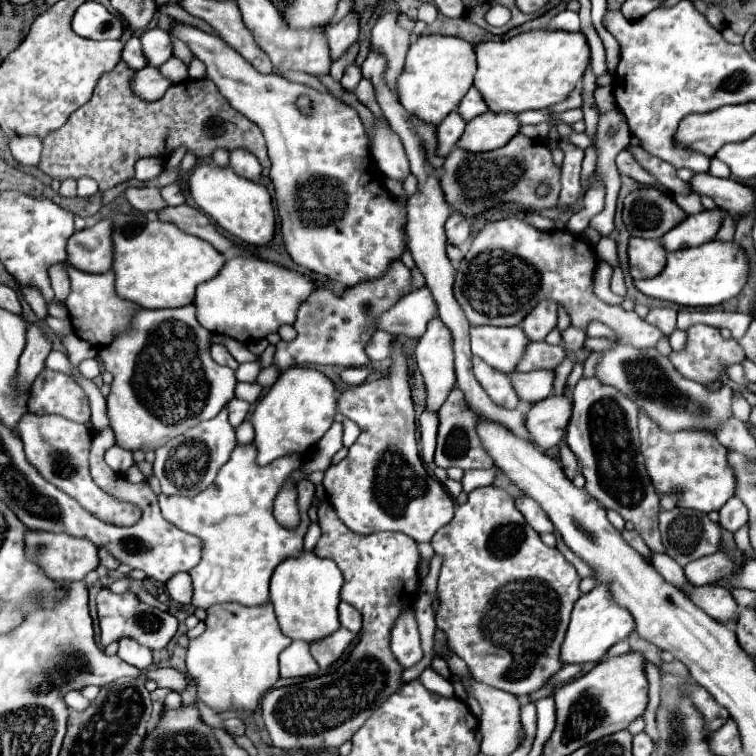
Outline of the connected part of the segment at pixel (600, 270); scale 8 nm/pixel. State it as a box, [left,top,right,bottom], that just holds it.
[594,261,624,304]

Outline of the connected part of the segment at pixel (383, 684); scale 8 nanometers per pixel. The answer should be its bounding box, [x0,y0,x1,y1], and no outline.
[262,501,420,749]

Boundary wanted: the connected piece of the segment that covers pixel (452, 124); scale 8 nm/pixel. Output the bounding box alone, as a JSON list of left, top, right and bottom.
[436,111,464,157]

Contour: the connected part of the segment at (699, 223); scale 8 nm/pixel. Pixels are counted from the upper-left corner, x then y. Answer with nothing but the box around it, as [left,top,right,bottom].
[662,207,726,251]

